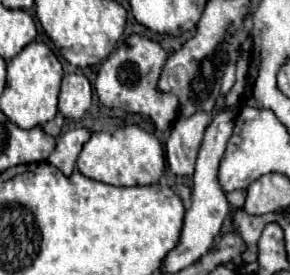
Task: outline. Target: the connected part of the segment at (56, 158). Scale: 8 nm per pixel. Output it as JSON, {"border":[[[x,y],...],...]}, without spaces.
{"border":[[[80,127],[80,129],[72,129],[66,131],[60,139],[56,149],[52,151],[52,155],[48,157],[48,163],[56,165],[64,175],[70,175],[74,165],[76,165],[76,157],[82,151],[82,145],[90,139],[90,131]]]}

